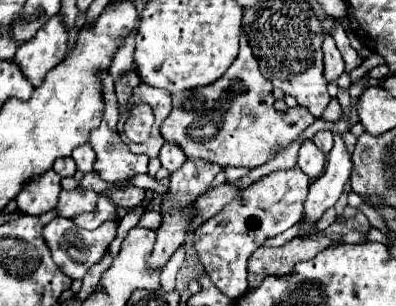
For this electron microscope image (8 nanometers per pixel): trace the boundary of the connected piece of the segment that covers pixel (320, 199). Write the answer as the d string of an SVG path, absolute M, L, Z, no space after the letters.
M335 134L335 146L327 156L325 170L309 186L309 196L305 200L305 216L303 216L303 220L307 222L305 234L313 232L315 230L313 224L321 218L321 214L339 200L345 182L351 176L351 170L353 170L351 154L341 136Z

